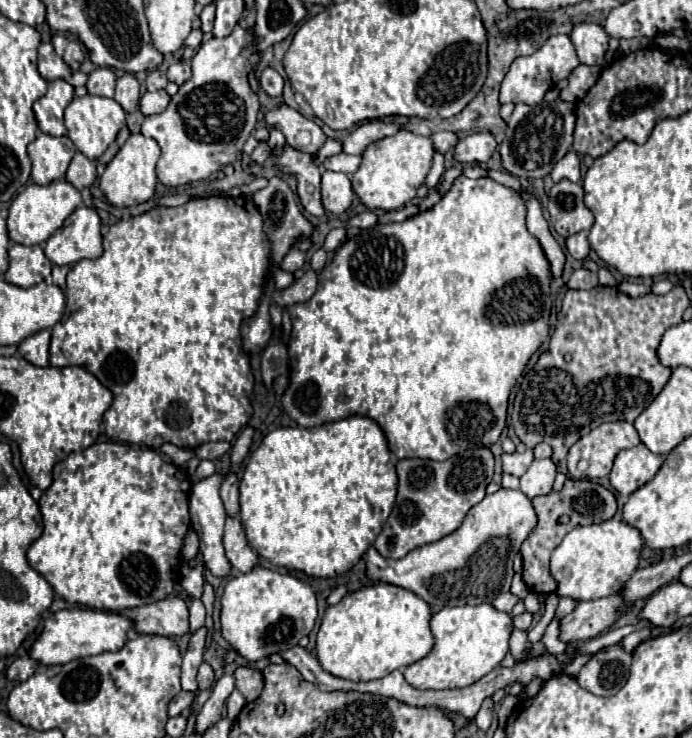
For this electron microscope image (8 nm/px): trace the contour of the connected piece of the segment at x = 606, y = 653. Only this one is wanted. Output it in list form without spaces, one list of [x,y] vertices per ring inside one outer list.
[[[615,644],[597,652],[581,668],[577,682],[581,688],[589,690],[595,696],[613,696],[625,686],[629,678],[629,668],[631,654]]]

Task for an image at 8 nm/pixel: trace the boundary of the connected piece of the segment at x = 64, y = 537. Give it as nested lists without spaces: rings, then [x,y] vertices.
[[[101,442],[71,452],[53,468],[53,484],[39,498],[43,534],[29,546],[29,564],[67,602],[119,612],[167,598],[175,590],[183,536],[191,528],[187,474],[165,462],[155,450],[135,450],[119,442]]]

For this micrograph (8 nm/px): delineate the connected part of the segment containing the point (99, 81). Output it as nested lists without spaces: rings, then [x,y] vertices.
[[[95,68],[95,70],[89,74],[87,90],[89,90],[89,94],[93,94],[93,96],[113,98],[115,80],[117,80],[117,78],[115,78],[113,70],[109,70],[109,68]]]

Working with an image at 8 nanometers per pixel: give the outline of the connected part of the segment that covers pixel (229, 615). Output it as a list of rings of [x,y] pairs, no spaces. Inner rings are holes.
[[[253,568],[225,584],[221,596],[221,636],[245,660],[257,662],[293,648],[307,636],[317,620],[317,598],[309,584],[269,568]]]

